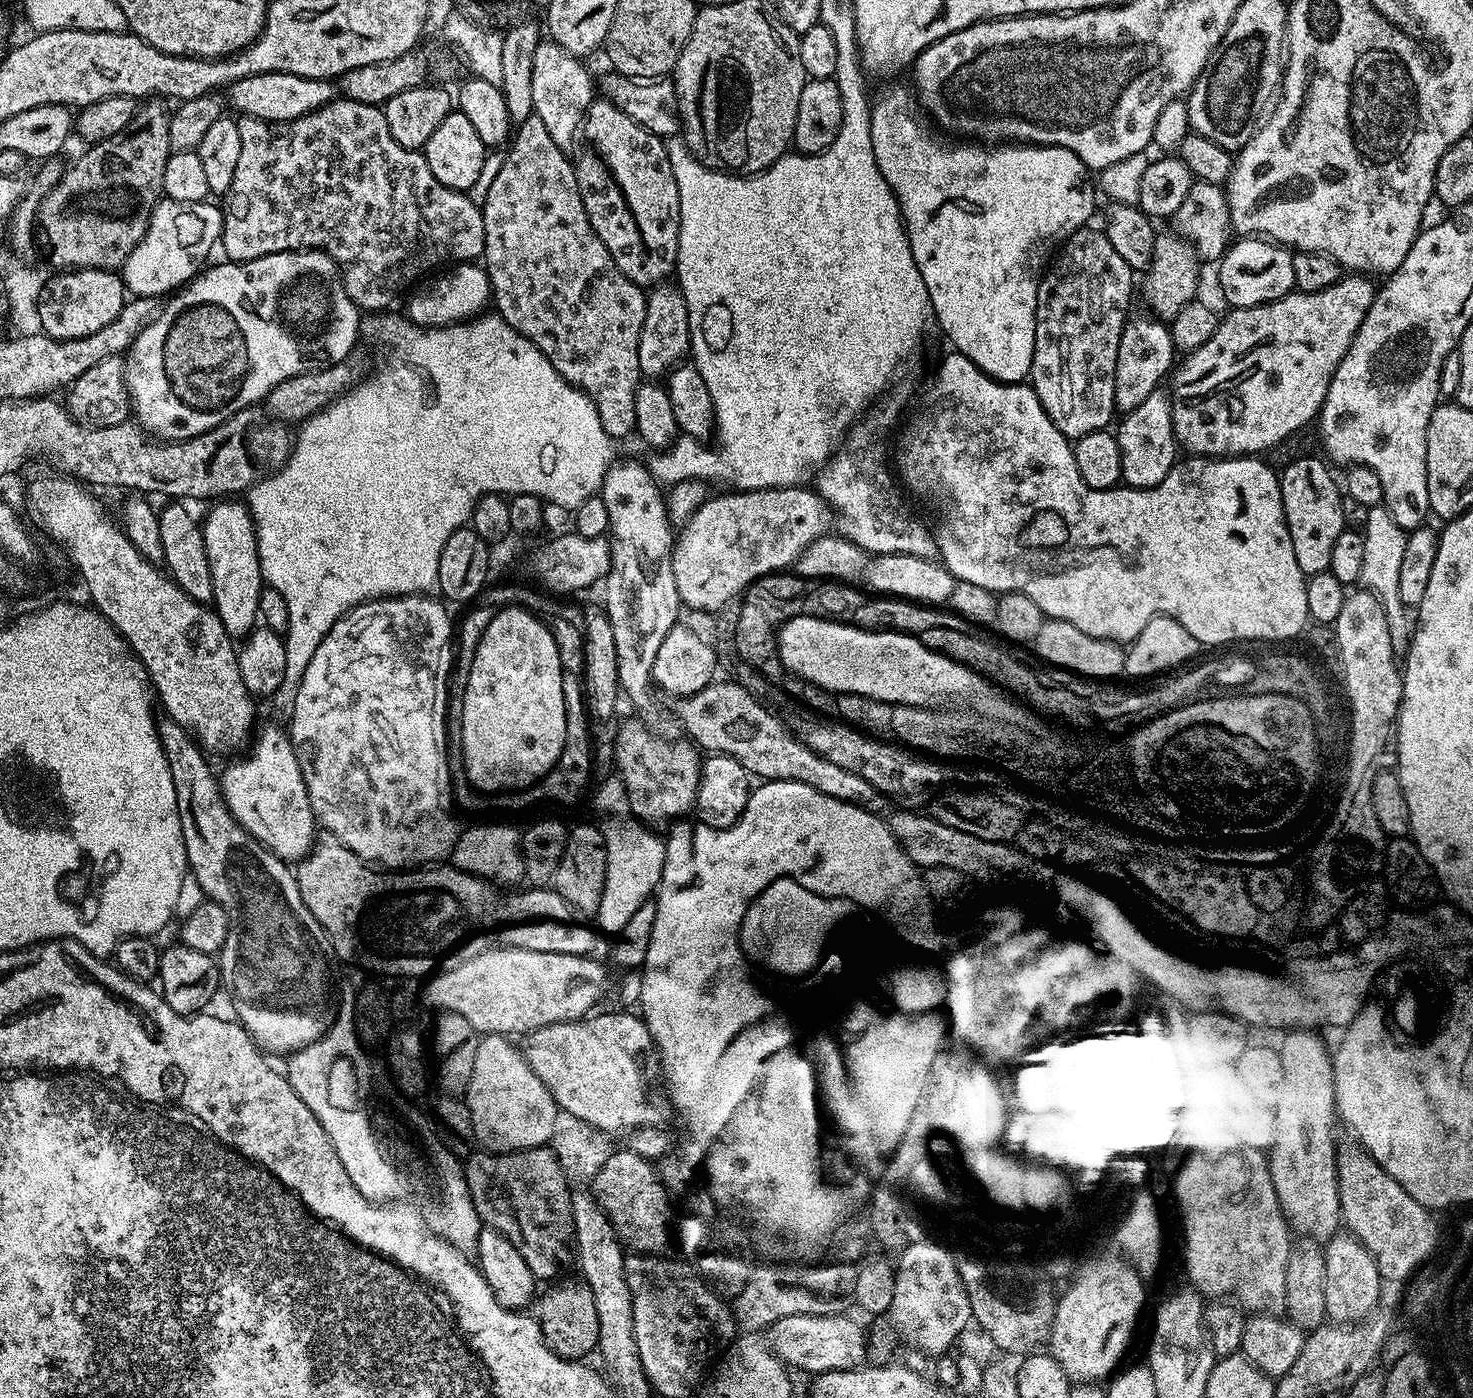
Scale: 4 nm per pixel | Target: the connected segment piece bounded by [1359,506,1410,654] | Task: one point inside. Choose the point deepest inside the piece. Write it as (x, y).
(1385, 539)

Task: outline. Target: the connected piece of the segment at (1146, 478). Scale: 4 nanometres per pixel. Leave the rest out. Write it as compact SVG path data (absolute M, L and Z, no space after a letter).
M1157 387L1152 394L1147 395L1145 400L1134 406L1129 412L1123 413L1120 429L1115 429L1114 435L1120 453L1122 454L1122 480L1129 488L1153 488L1170 474L1173 464L1177 463L1178 441L1174 422L1172 421L1172 397L1163 387Z

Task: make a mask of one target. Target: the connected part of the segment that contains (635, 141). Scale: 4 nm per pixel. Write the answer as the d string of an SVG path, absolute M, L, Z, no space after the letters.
M596 98L593 99L592 104L588 107L588 113L584 116L584 123L580 125L578 143L574 148L574 167L576 169L576 181L580 187L580 193L582 194L582 202L586 206L586 214L594 226L598 238L602 238L606 250L610 250L610 258L614 258L618 270L622 270L622 274L626 274L626 278L630 278L630 282L634 282L641 286L655 286L661 282L667 281L669 277L673 275L676 267L678 238L680 237L680 199L678 198L678 182L674 182L674 170L670 170L667 143L665 143L661 137L655 136L650 130L638 126L638 122L634 122L634 118L630 118L630 114L626 114L616 104L611 104L610 101L603 98Z

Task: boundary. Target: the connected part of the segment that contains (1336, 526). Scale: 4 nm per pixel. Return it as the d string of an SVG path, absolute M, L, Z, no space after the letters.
M1300 456L1279 473L1282 506L1294 542L1294 556L1305 577L1329 571L1334 542L1338 542L1338 534L1346 530L1341 485L1337 477L1336 480L1332 477L1329 465L1321 460L1316 456Z

